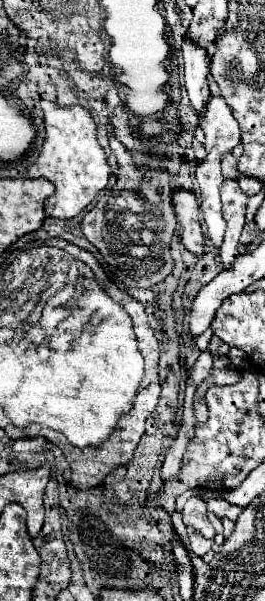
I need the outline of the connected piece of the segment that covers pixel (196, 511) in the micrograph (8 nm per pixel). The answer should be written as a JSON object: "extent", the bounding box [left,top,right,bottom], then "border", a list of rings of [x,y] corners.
{"extent":[183,496,215,540],"border":[[[193,496],[185,502],[185,512],[183,512],[183,520],[185,524],[193,526],[195,530],[199,530],[205,538],[213,540],[215,538],[215,528],[211,526],[211,522],[207,520],[207,506],[201,498]]]}

